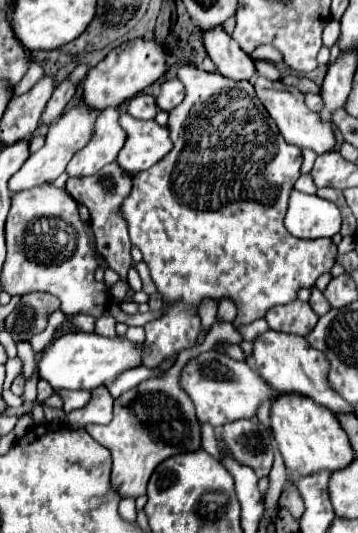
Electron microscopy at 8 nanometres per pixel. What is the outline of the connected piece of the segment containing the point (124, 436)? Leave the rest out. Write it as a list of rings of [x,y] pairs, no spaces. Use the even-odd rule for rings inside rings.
[[[214,321],[204,343],[194,349],[186,349],[178,355],[178,361],[160,377],[142,381],[138,387],[122,393],[114,399],[114,417],[108,425],[86,425],[84,429],[106,449],[112,451],[112,485],[122,497],[140,497],[146,493],[146,485],[158,463],[168,457],[202,449],[202,423],[196,417],[190,397],[180,389],[178,375],[188,359],[202,351],[210,351],[216,341],[240,343],[242,337],[228,321]]]

